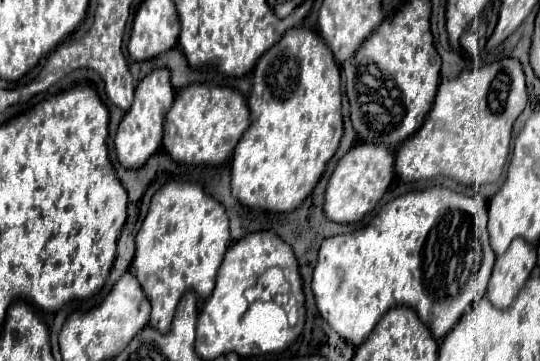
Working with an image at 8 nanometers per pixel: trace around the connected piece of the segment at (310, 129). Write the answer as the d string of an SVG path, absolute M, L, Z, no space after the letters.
M291 28L253 70L251 126L231 160L231 190L251 210L293 212L319 182L343 136L339 66L309 28Z

